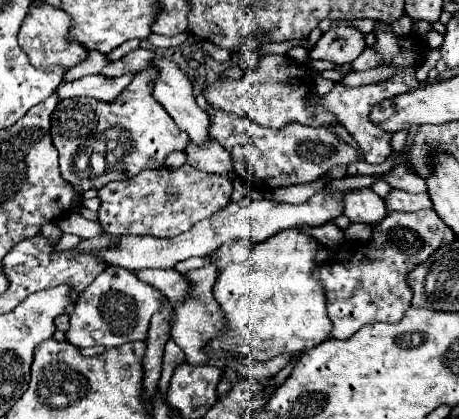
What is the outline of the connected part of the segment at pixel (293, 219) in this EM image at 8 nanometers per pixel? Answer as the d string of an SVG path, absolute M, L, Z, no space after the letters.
M317 192L305 204L281 204L273 200L249 200L243 198L241 202L229 202L223 210L211 214L209 218L197 222L191 230L175 236L175 238L107 238L101 234L99 238L83 240L77 250L87 250L107 258L111 266L123 266L127 270L143 270L143 268L173 268L177 262L187 260L191 256L209 256L225 242L233 240L249 240L249 242L263 242L269 236L277 234L283 228L297 228L301 224L319 226L329 222L331 218L343 212L343 192Z

